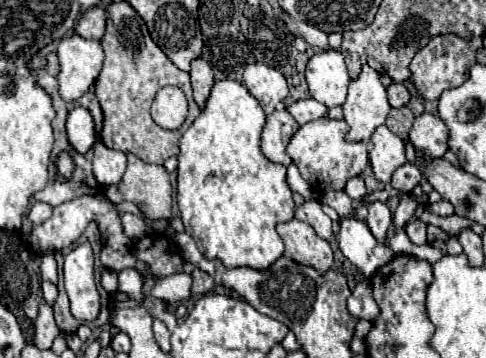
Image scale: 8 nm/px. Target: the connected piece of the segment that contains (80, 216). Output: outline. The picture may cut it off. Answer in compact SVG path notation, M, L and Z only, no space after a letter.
M80 196L80 198L74 198L74 200L68 200L60 206L54 208L52 216L42 222L40 226L34 226L32 228L32 248L40 254L48 252L48 250L62 250L62 248L68 248L72 246L80 234L84 232L84 228L90 224L90 222L96 222L98 228L100 228L100 236L102 236L102 242L114 250L128 250L130 248L130 238L124 234L122 230L122 220L120 220L120 212L118 208L104 200L104 198L96 198L96 196Z

